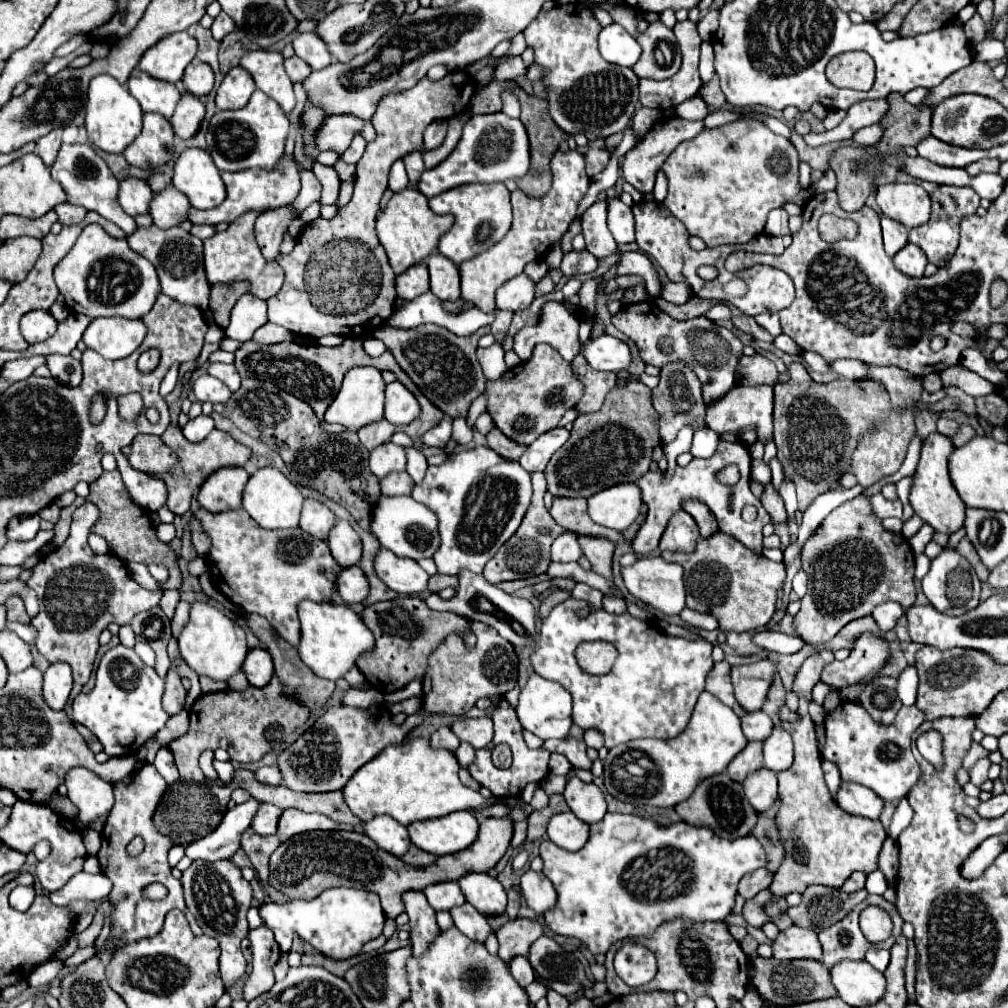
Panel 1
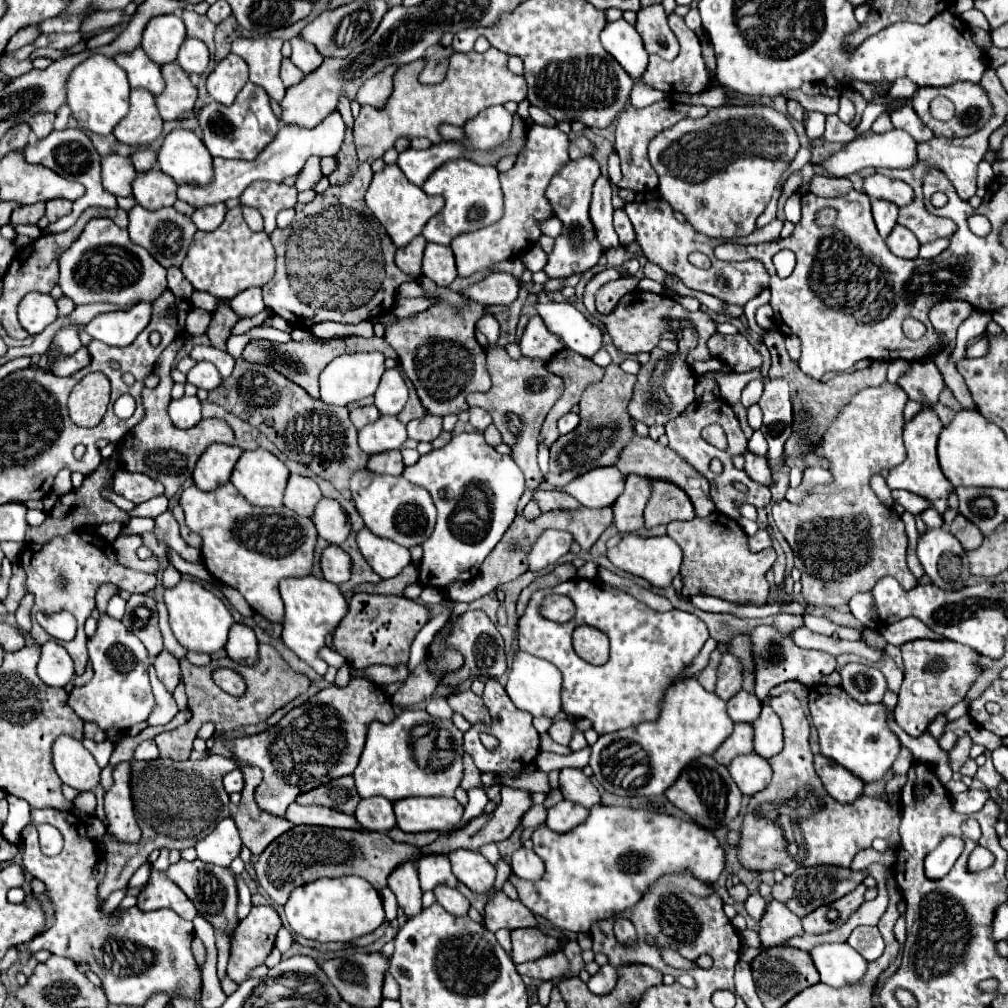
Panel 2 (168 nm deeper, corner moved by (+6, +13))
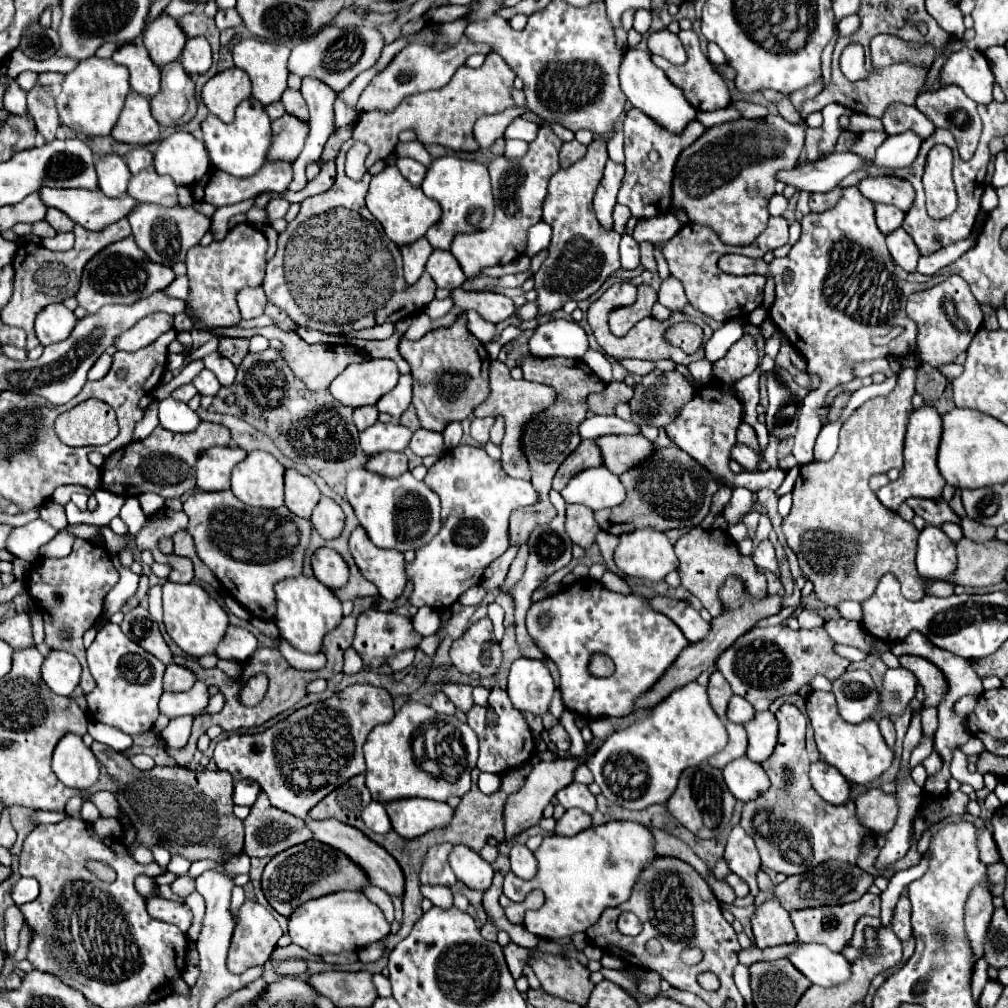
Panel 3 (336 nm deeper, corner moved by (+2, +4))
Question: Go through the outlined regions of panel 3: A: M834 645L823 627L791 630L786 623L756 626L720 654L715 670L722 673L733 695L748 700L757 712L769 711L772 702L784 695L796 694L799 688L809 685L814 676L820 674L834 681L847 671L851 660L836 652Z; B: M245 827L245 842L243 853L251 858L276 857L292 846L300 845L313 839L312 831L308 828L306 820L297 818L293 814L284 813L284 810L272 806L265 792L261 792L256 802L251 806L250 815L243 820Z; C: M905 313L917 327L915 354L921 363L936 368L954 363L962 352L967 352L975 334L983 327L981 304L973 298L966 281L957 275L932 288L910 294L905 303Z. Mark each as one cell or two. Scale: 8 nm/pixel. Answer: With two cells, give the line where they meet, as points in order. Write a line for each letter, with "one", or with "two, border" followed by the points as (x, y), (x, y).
A: one
B: one
C: one

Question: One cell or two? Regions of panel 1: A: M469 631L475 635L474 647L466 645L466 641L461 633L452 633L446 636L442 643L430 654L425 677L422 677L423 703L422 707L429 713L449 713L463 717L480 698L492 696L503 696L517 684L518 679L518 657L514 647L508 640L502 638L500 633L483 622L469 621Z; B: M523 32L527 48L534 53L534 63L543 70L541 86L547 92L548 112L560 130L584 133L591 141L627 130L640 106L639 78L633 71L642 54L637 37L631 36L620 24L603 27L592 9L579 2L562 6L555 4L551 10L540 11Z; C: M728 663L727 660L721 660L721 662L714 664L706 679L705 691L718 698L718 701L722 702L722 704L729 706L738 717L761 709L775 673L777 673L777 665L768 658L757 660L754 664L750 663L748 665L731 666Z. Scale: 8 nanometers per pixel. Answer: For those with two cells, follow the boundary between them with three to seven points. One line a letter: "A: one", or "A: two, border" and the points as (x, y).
A: one
B: two, border (603, 27), (597, 35), (599, 53), (612, 63), (624, 65), (632, 69)
C: two, border (733, 666), (730, 669), (733, 696), (746, 712)

